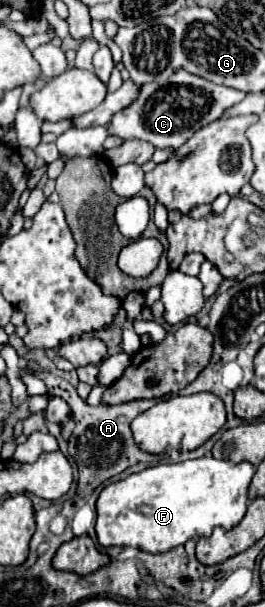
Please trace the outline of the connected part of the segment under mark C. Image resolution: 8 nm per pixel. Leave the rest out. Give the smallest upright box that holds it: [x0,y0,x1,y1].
[107,70,245,148]

